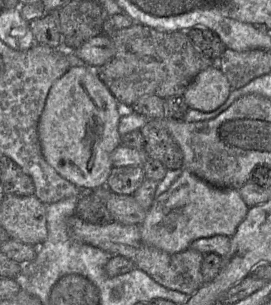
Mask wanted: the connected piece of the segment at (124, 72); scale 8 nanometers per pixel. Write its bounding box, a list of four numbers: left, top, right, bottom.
[95,23,216,108]

